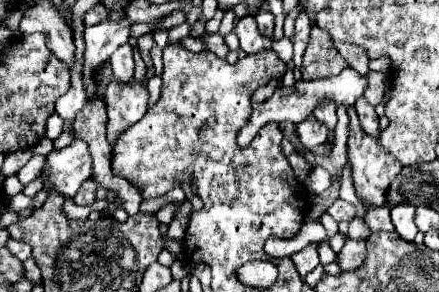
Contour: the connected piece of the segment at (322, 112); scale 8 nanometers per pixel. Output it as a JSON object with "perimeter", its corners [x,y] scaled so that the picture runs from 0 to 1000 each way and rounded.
{"perimeter":[[[738,349],[733,363],[724,363],[724,377],[715,377],[715,397],[720,397],[729,418],[738,418],[752,445],[761,445],[761,432],[765,432],[765,418],[770,418],[761,349]]]}

